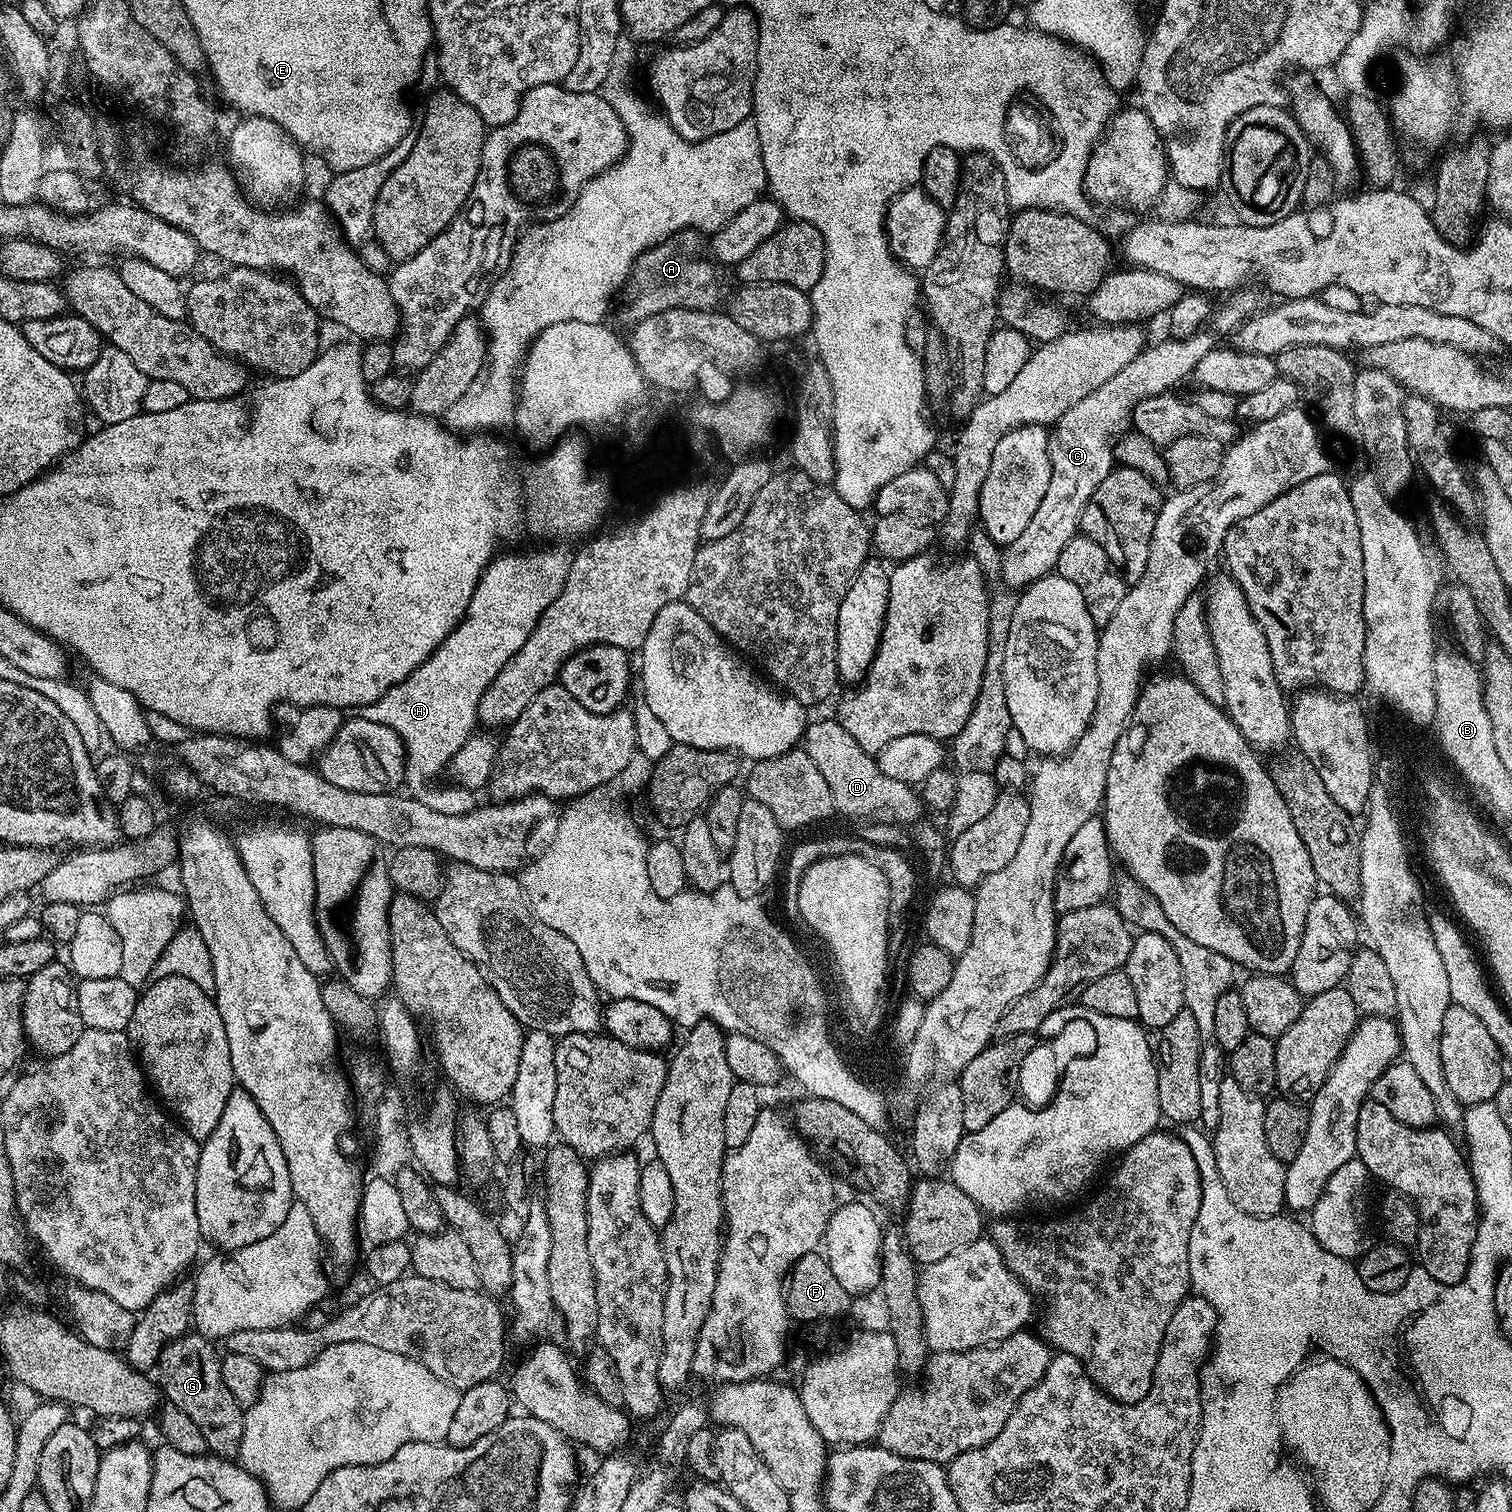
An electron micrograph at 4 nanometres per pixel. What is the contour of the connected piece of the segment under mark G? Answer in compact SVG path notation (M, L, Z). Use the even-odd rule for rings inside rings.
M195 1330L189 1331L165 1346L154 1372L163 1399L178 1406L178 1410L183 1410L198 1425L202 1438L206 1438L208 1452L216 1458L232 1458L242 1446L244 1409L234 1402L234 1394L230 1394L230 1390L226 1390L226 1382L222 1382L222 1356L216 1353L212 1344L215 1343L209 1337L201 1336Z

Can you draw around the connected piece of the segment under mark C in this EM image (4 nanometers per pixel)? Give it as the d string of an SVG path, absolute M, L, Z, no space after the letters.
M1248 290L1233 291L1228 298L1232 300L1226 301L1221 308L1219 305L1213 311L1210 321L1211 330L1195 332L1190 334L1190 338L1182 338L1181 340L1163 338L1164 340L1158 341L1153 348L1152 345L1145 346L1138 354L1138 358L1134 358L1134 362L1130 362L1130 366L1118 370L1118 374L1114 374L1114 378L1102 382L1102 386L1098 386L1098 390L1090 390L1090 394L1086 394L1086 398L1074 402L1074 406L1070 406L1070 410L1066 410L1066 414L1062 414L1062 418L1056 420L1048 438L1050 486L1046 486L1046 495L1042 497L1042 502L1038 502L1038 510L1034 510L1034 518L1030 518L1026 530L1022 530L1022 534L1018 534L1018 538L1014 538L1014 542L1003 549L1004 557L1000 560L1000 572L1004 575L1004 580L1010 587L1016 588L1015 590L1023 589L1035 580L1040 580L1043 576L1049 575L1055 569L1058 554L1062 554L1066 542L1070 542L1070 538L1074 538L1080 532L1082 510L1086 510L1086 506L1093 503L1098 486L1112 473L1114 449L1121 435L1132 428L1132 411L1135 410L1136 404L1151 396L1171 393L1175 389L1172 388L1175 384L1180 383L1186 376L1191 377L1195 373L1198 362L1202 362L1202 358L1206 358L1206 354L1210 354L1210 350L1218 347L1218 340L1212 333L1213 330L1231 334L1249 316L1253 315L1254 308L1251 308L1248 304L1254 303L1256 296L1252 292L1244 291Z

